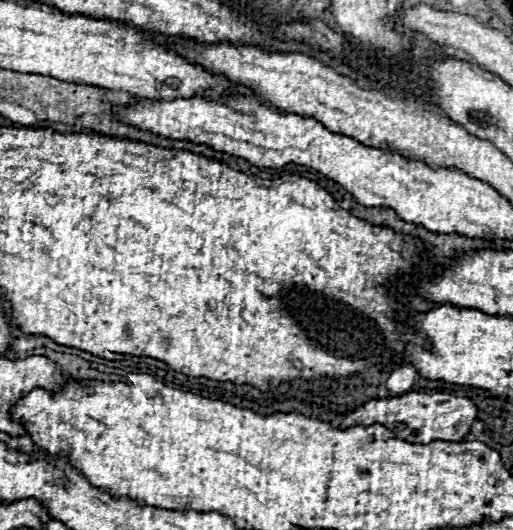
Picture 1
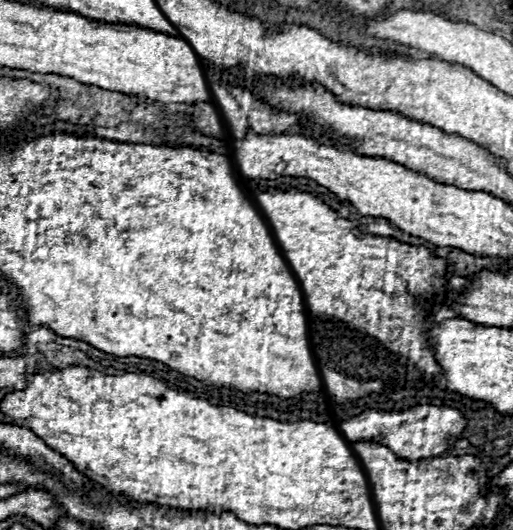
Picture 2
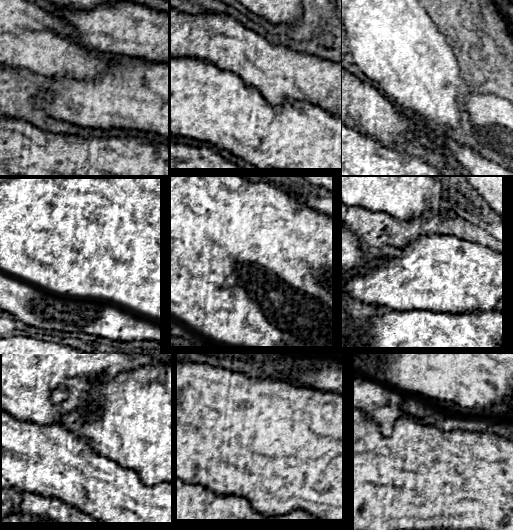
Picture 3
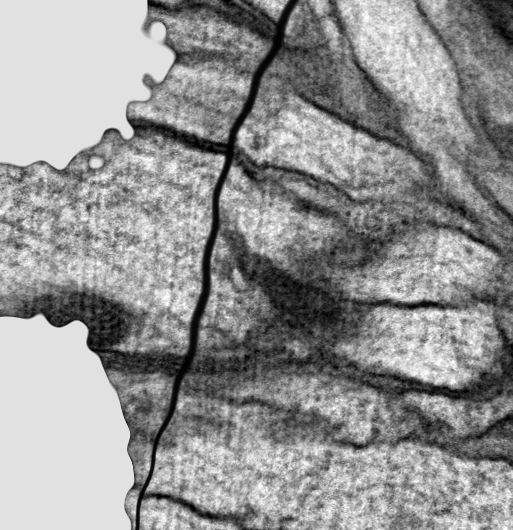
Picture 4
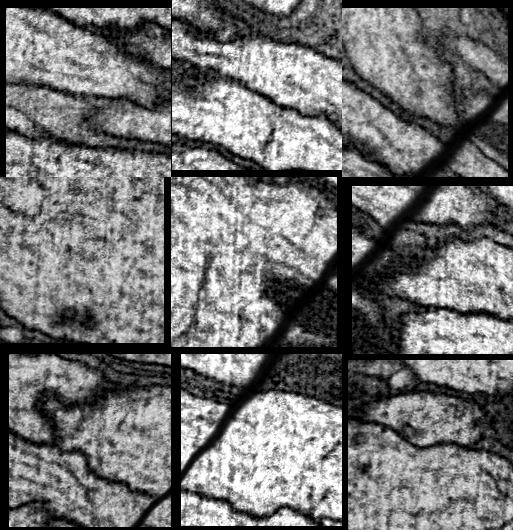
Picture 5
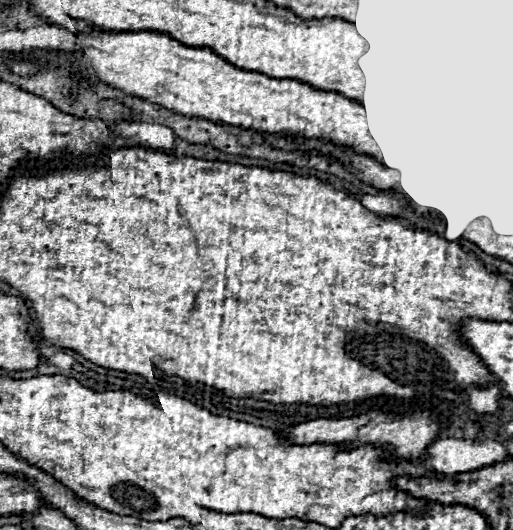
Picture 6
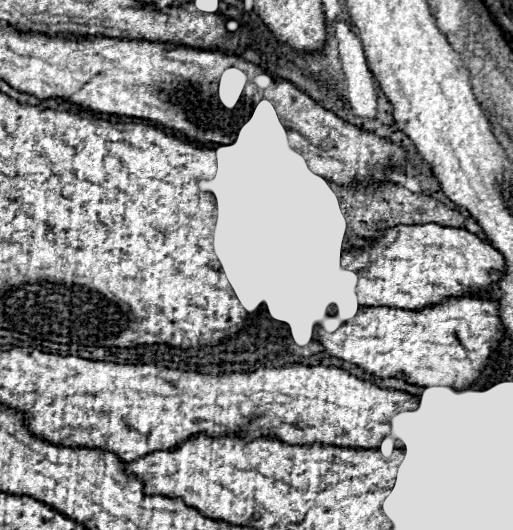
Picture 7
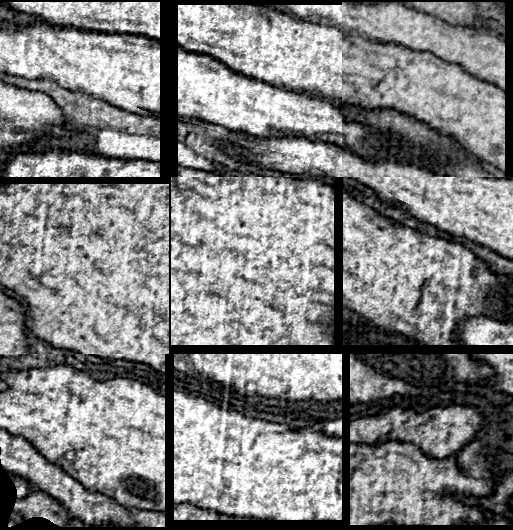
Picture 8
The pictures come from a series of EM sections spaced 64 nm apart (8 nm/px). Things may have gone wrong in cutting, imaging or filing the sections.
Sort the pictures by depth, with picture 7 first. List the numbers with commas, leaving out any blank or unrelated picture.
7, 4, 3, 5, 1, 2, 8, 6

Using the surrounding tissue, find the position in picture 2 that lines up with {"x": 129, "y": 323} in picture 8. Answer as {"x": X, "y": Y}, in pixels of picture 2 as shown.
{"x": 131, "y": 310}

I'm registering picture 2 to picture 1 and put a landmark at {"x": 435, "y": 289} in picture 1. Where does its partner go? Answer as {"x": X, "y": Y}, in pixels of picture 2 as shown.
{"x": 433, "y": 298}

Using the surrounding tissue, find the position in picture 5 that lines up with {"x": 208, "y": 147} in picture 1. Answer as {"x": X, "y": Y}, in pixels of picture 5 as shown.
{"x": 220, "y": 150}

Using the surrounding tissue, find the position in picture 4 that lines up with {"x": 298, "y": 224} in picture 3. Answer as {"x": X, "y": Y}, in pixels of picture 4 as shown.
{"x": 305, "y": 222}

